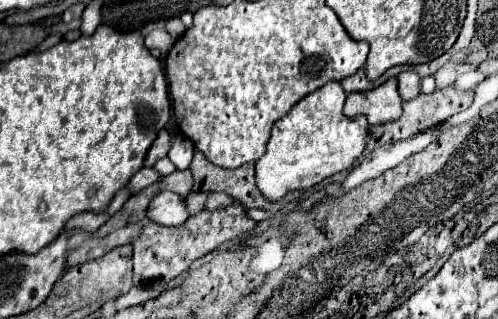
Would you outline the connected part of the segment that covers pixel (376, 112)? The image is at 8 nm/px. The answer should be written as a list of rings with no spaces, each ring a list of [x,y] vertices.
[[[388,79],[384,85],[372,91],[350,93],[344,103],[344,115],[364,115],[370,125],[388,123],[402,115],[402,99],[398,95],[396,79]]]

